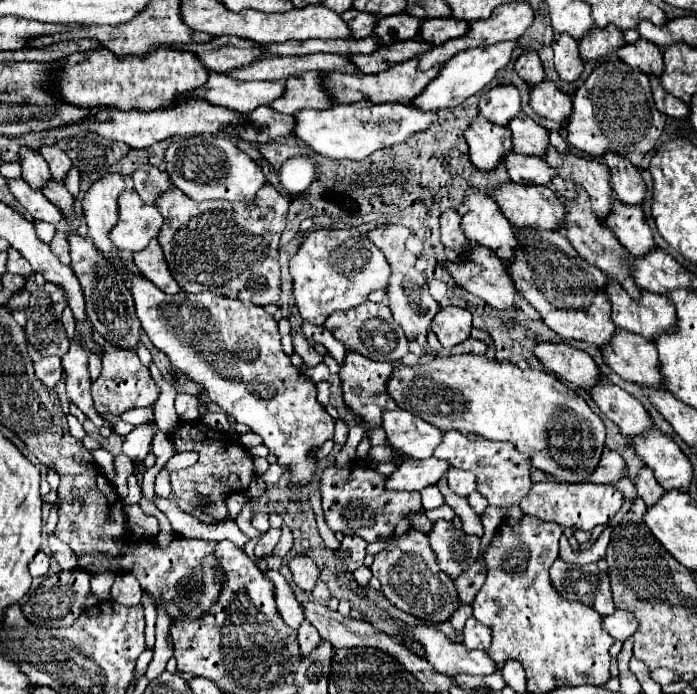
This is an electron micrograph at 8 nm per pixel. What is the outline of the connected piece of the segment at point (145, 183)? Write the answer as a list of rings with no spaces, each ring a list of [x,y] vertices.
[[[141,167],[141,171],[133,173],[135,191],[147,205],[155,205],[157,197],[173,187],[167,173],[161,173],[157,167]]]

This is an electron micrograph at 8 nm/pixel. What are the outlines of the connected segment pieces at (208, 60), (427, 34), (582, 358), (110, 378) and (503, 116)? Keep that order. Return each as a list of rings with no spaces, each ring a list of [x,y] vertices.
[[[229,35],[215,37],[207,43],[173,45],[173,49],[177,51],[195,53],[197,59],[203,63],[203,67],[207,67],[207,71],[217,71],[217,73],[225,73],[231,71],[233,67],[259,59],[261,55],[257,55],[257,47],[259,47],[257,43],[249,43],[247,39],[243,41]]]
[[[451,17],[449,19],[429,19],[429,21],[423,21],[421,23],[421,29],[419,29],[419,37],[425,41],[425,43],[431,43],[431,45],[441,45],[453,37],[459,37],[461,33],[465,33],[467,29],[467,21],[453,21]]]
[[[537,343],[533,353],[545,371],[581,389],[591,387],[591,383],[595,383],[601,375],[599,367],[585,351],[567,343]]]
[[[115,347],[105,349],[105,359],[103,359],[103,371],[99,379],[91,387],[93,391],[93,401],[95,409],[101,415],[123,415],[129,409],[135,407],[149,407],[157,401],[159,397],[159,387],[155,385],[149,369],[139,361],[139,357],[131,351],[117,351]]]
[[[497,85],[479,99],[479,113],[497,125],[507,125],[519,111],[519,91],[515,85]]]

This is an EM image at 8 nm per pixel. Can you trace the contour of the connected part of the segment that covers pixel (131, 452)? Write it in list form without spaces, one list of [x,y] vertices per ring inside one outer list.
[[[147,423],[147,425],[137,425],[123,441],[123,453],[129,455],[129,459],[133,461],[135,465],[135,477],[137,477],[137,483],[143,481],[143,473],[145,473],[145,457],[149,453],[149,445],[151,445],[151,439],[153,439],[153,425]]]

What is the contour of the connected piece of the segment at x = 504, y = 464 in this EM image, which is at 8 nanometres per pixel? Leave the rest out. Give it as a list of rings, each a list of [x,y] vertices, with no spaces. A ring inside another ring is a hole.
[[[449,431],[443,433],[443,441],[437,445],[433,457],[447,461],[455,469],[473,471],[477,477],[477,491],[489,501],[489,505],[495,507],[519,505],[519,501],[529,493],[531,487],[529,473],[533,467],[529,467],[529,459],[525,459],[525,455],[521,455],[511,443],[489,439],[471,441],[459,431]]]

